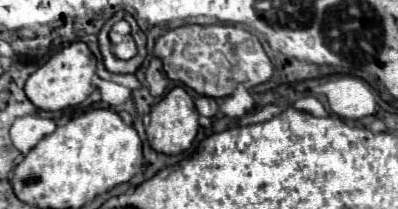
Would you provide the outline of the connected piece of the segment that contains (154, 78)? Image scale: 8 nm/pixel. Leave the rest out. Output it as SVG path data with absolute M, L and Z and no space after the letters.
M153 57L147 71L145 71L145 79L149 83L149 91L153 97L161 97L165 93L165 89L169 87L169 79L167 75L163 73L163 67L161 67L161 59Z

